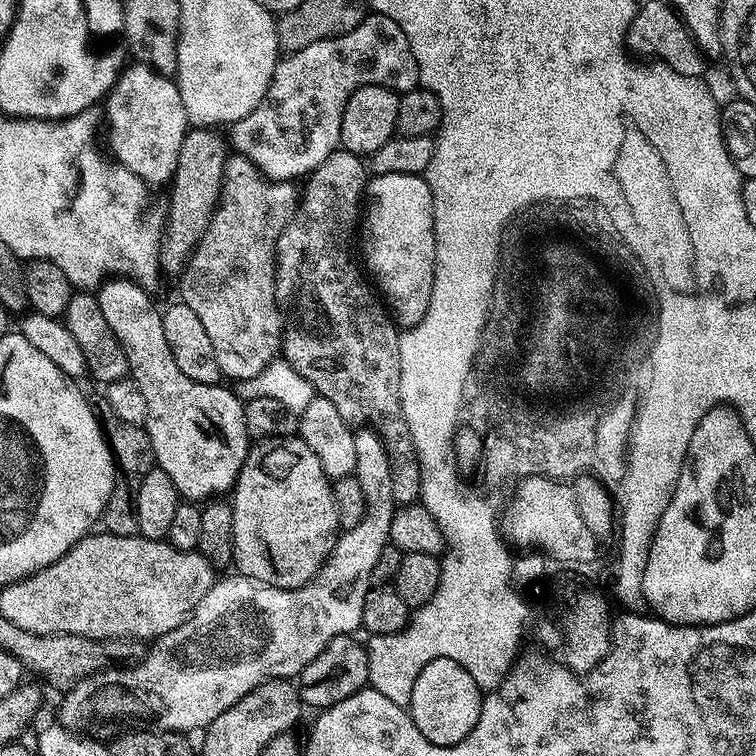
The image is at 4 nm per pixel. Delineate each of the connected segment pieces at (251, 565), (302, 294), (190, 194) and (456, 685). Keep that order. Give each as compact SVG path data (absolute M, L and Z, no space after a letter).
M299 438L279 442L260 442L249 447L248 457L230 493L234 514L234 568L239 575L249 576L271 588L301 588L313 580L316 571L327 562L336 537L341 531L338 510L334 510L332 481L322 470L314 450Z
M337 150L330 154L330 158L326 158L326 162L322 162L322 166L309 172L303 184L302 199L288 224L280 231L280 237L276 240L276 305L279 306L282 313L282 359L285 364L292 366L298 374L302 374L302 378L306 378L306 382L310 382L319 395L326 397L330 402L334 402L338 414L342 414L342 418L349 426L367 426L380 435L384 442L384 449L387 450L390 458L390 466L392 467L390 483L394 490L397 505L415 504L420 499L420 463L418 462L418 454L414 450L414 438L410 438L410 426L406 426L406 418L402 414L402 402L400 401L401 329L390 315L389 309L382 303L381 297L374 291L373 285L369 281L369 285L364 281L365 273L362 271L357 257L356 260L352 257L352 239L355 241L358 236L358 225L362 220L362 201L366 196L365 161L353 152Z
M193 127L184 136L182 150L178 150L178 162L170 181L172 193L166 207L166 235L161 241L160 264L172 278L184 271L196 243L199 242L213 209L216 208L221 180L224 177L224 163L230 155L229 145L212 128Z
M434 658L434 662L426 662L414 683L407 710L414 726L418 726L420 733L434 746L454 746L478 726L483 705L482 689L474 678L470 678L463 664L450 658Z

